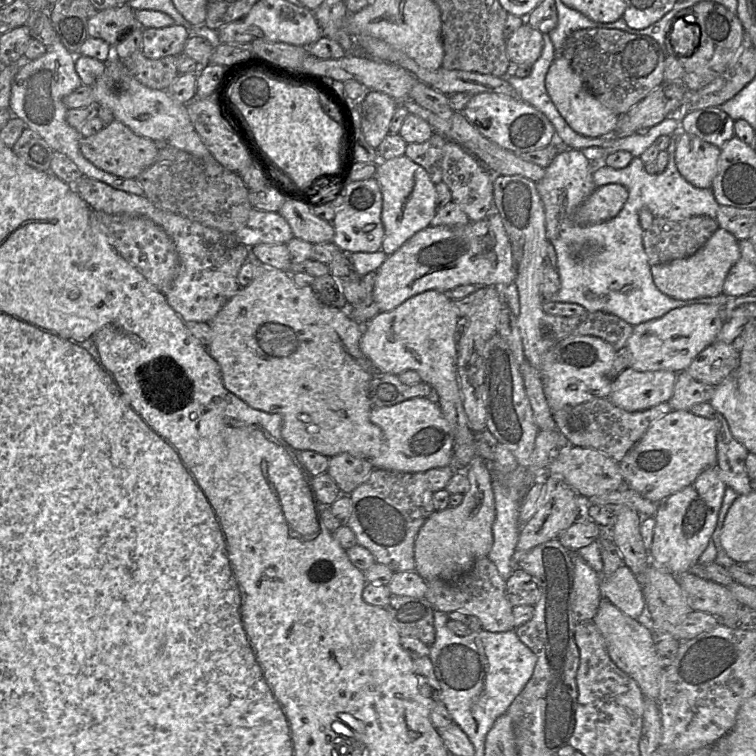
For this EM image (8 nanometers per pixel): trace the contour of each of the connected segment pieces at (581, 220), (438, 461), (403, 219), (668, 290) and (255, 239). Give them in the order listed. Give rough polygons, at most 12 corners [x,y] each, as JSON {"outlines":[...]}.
{"outlines":[[[621,184],[596,187],[574,213],[580,226],[614,218],[628,199]],[[438,403],[374,408],[384,433],[375,469],[452,466],[454,436]],[[406,155],[379,160],[389,256],[437,212],[436,185]],[[719,227],[693,255],[651,266],[677,300],[722,294],[740,257]],[[253,208],[237,239],[249,249],[287,244],[293,232],[279,212]]]}

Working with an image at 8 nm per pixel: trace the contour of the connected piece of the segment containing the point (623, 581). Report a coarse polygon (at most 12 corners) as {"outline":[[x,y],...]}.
{"outline":[[625,565],[601,576],[600,592],[627,616],[643,620],[642,588]]}

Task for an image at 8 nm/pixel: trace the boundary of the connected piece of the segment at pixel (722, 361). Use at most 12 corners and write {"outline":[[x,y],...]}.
{"outline":[[715,341],[685,371],[715,387],[738,368],[732,344]]}

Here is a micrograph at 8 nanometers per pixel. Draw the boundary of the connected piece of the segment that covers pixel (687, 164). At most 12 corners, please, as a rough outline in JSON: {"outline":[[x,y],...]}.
{"outline":[[682,131],[676,166],[693,186],[711,188],[719,147]]}

